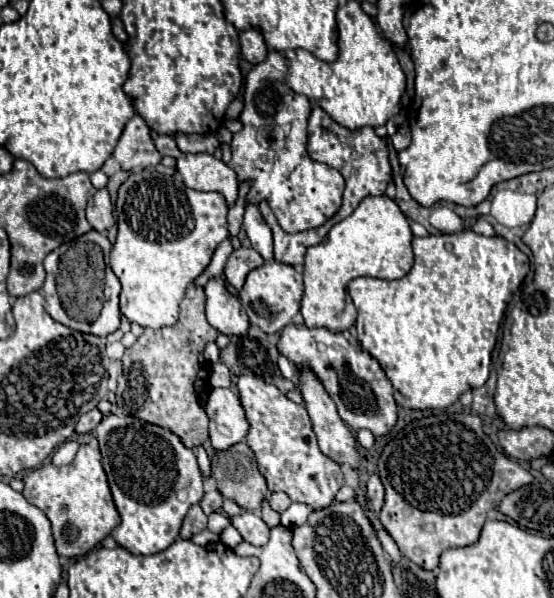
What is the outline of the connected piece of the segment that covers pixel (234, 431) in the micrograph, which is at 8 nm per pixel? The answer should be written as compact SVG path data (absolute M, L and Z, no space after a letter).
M211 390L205 412L209 416L209 440L215 450L225 450L247 436L249 422L245 420L245 410L233 390Z

